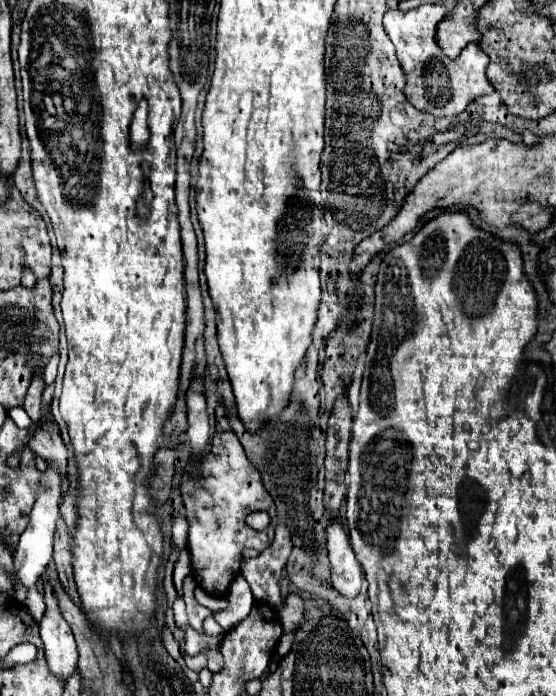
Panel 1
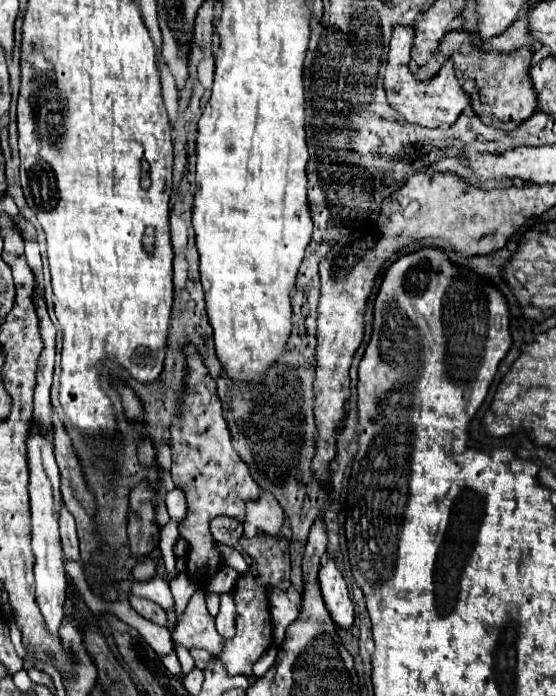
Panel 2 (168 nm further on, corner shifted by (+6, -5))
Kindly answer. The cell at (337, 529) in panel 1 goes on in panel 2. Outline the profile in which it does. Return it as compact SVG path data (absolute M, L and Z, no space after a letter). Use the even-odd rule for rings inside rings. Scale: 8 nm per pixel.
M327 561L319 571L319 587L325 607L339 629L349 629L355 621L353 603L347 593L347 583L333 561Z

